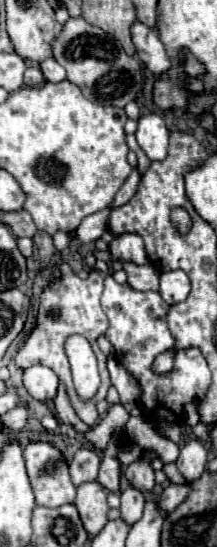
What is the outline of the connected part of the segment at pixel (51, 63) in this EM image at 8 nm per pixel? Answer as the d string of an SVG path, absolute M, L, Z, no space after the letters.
M54 58L44 60L40 64L40 68L42 68L42 72L44 72L44 76L46 76L48 82L62 82L66 78L66 70Z

